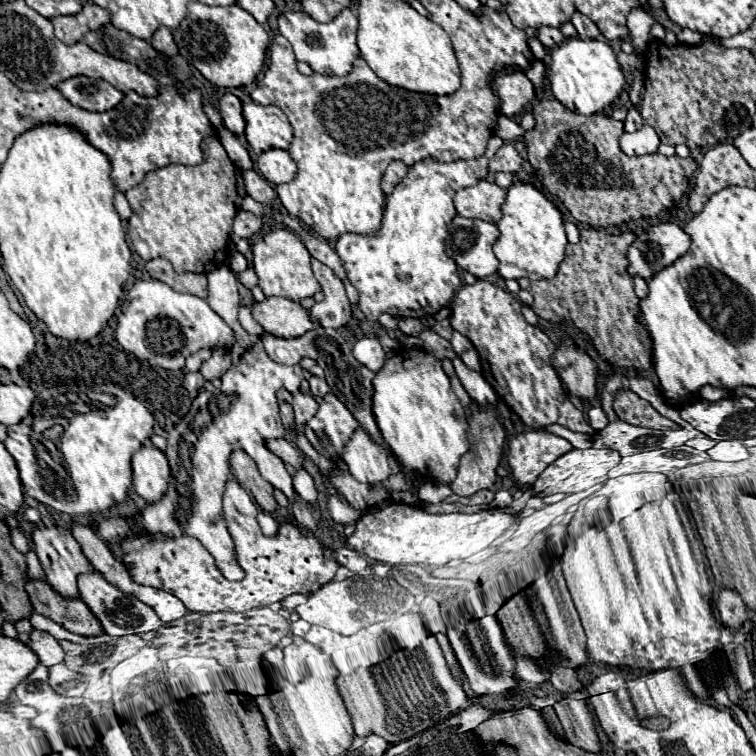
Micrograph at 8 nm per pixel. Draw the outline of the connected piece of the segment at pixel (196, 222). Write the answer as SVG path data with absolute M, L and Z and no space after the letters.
M217 138L201 142L203 164L171 164L145 174L145 180L127 190L133 216L129 226L151 248L151 256L167 258L175 272L211 272L227 260L231 224L237 214L233 200L245 198L239 168L229 160Z

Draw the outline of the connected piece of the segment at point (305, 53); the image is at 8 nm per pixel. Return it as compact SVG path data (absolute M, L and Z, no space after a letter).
M347 8L327 24L313 20L307 12L281 12L279 14L279 32L293 46L297 60L307 62L317 74L345 76L353 68L353 60L359 56L357 38L355 38L357 36L357 18Z

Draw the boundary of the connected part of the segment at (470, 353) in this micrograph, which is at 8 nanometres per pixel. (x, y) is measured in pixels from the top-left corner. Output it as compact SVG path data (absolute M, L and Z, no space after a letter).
M469 348L469 350L465 350L465 352L461 354L461 360L463 360L463 362L465 362L465 366L467 366L467 368L471 368L471 370L476 372L482 370L480 358L475 348Z

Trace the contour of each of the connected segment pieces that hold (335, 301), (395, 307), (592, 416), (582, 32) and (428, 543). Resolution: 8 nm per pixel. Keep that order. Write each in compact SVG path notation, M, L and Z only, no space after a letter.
M311 258L311 268L325 292L325 300L317 302L311 308L311 318L317 320L323 328L339 330L347 326L351 322L351 304L347 300L343 282L331 272L331 268L327 268L315 258Z
M491 136L487 152L479 158L437 162L423 158L415 162L407 176L387 196L387 206L377 234L343 234L335 252L343 260L351 284L359 292L359 308L367 320L377 320L381 312L403 318L433 316L449 306L461 288L457 266L443 252L447 226L457 214L453 196L465 186L475 186L487 176L489 158L503 146L499 136Z
M595 406L595 408L589 410L589 424L595 430L603 430L607 426L607 416L605 416L605 412L599 406Z
M575 12L573 18L571 18L571 22L577 28L579 38L583 38L583 40L587 40L587 38L599 38L599 34L601 34L599 28L585 14L581 14L581 12Z
M389 504L383 510L363 514L355 534L347 540L353 550L367 554L383 564L423 564L443 566L451 560L467 558L491 546L515 520L509 508L481 510L477 514L431 514L411 504Z

